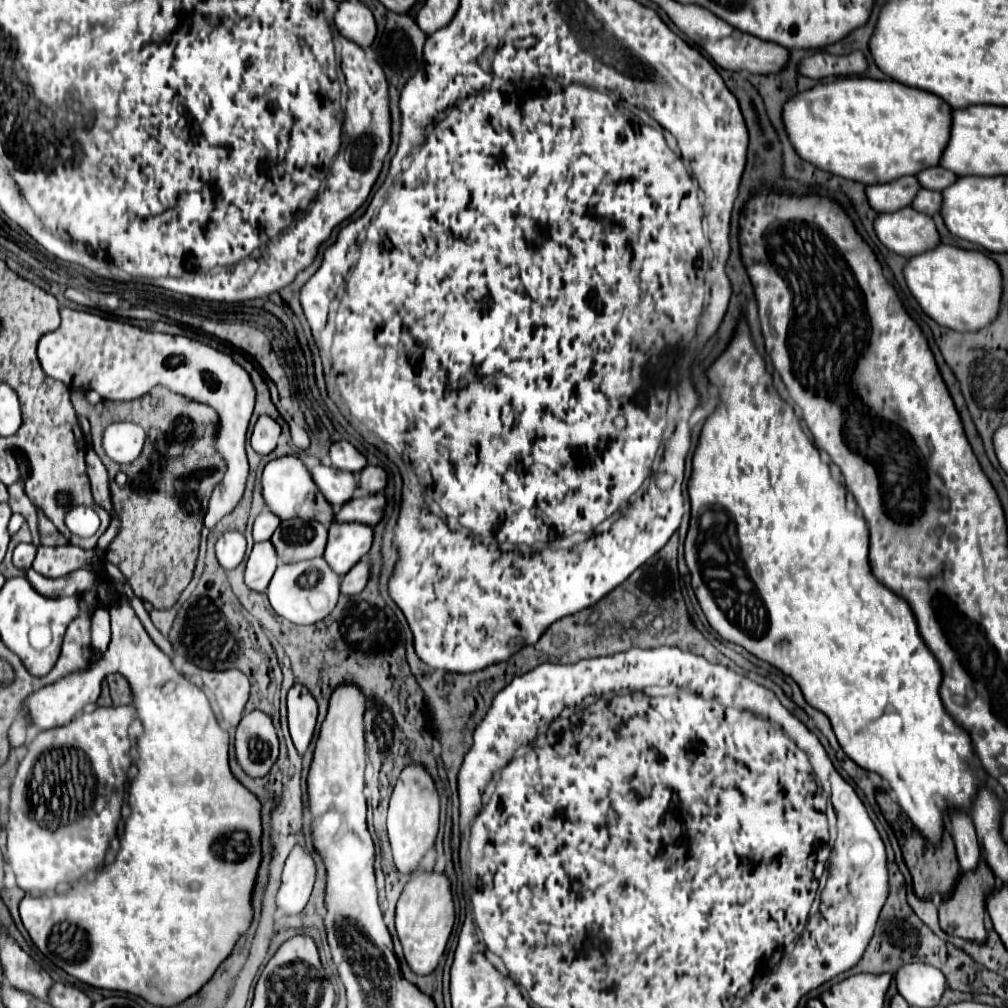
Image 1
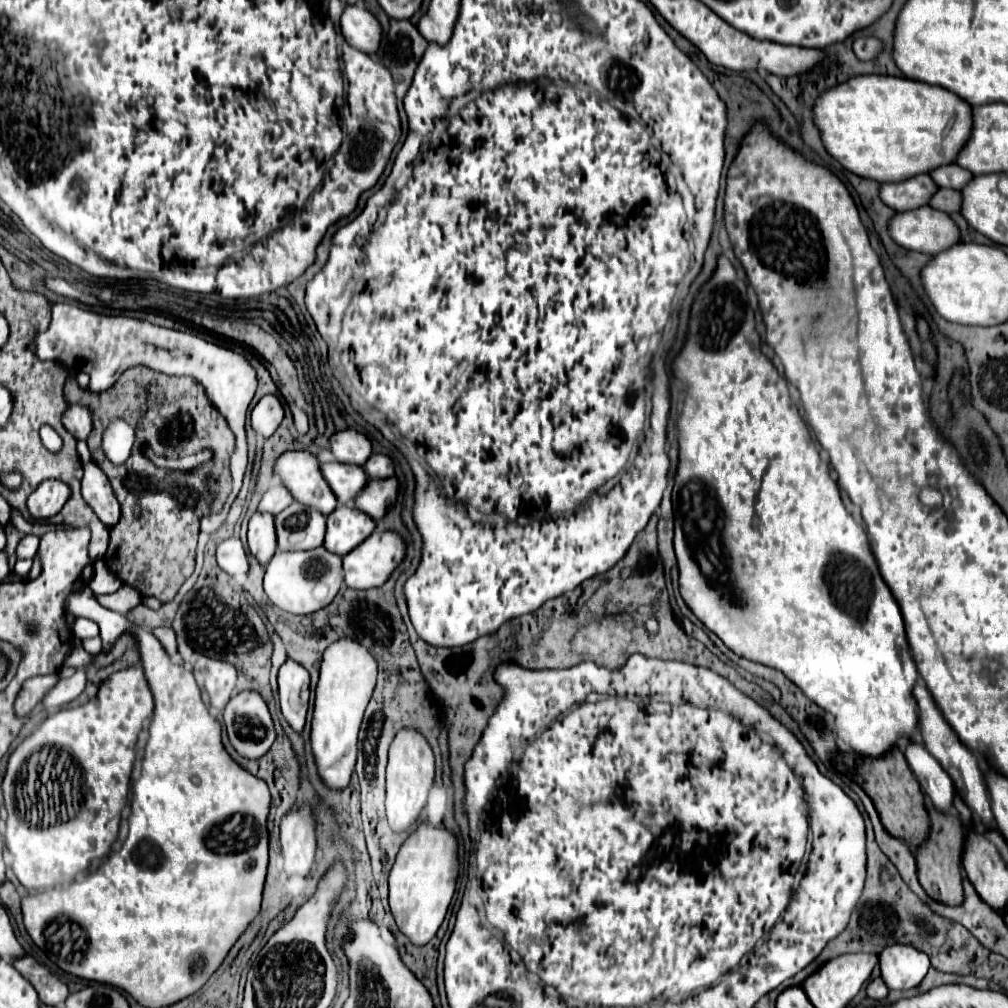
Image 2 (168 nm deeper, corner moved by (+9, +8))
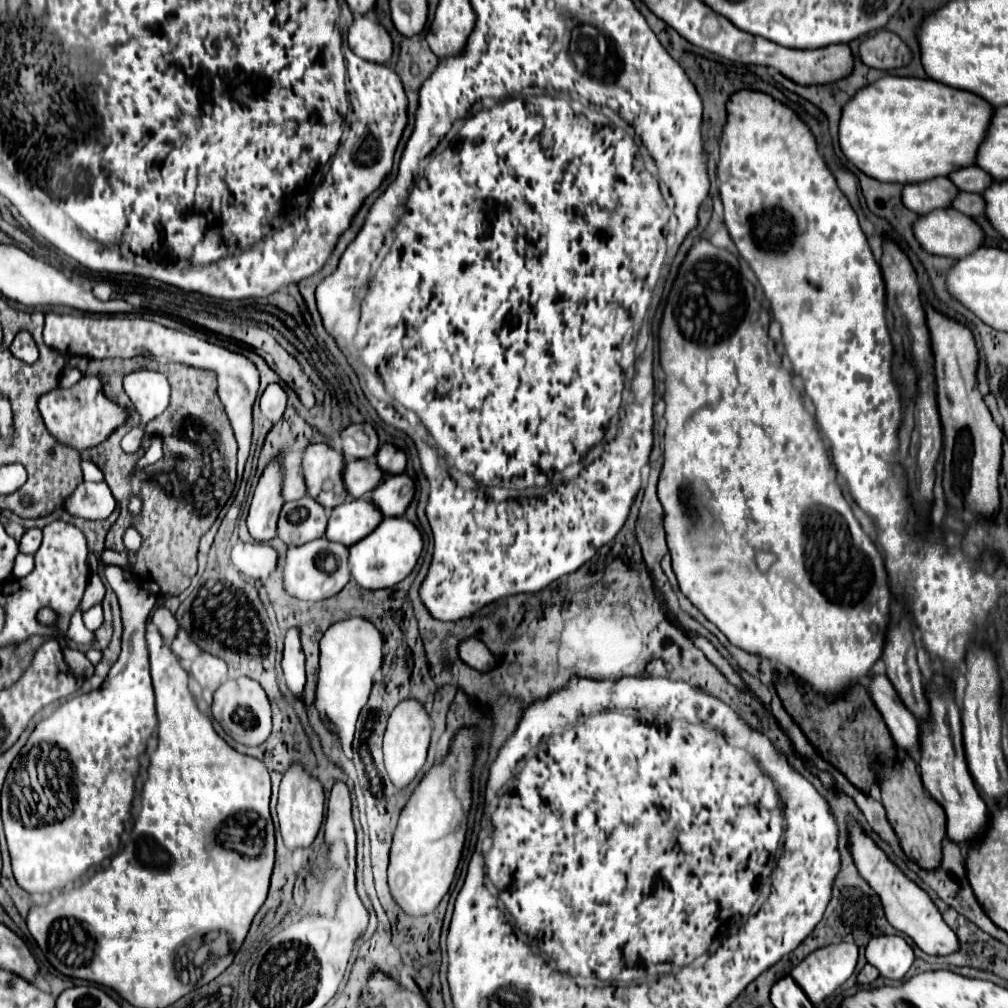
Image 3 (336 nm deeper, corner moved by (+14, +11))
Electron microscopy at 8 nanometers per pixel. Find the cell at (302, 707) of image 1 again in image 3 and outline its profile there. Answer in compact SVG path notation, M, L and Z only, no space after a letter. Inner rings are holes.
M294 629L286 633L286 643L282 653L282 671L284 671L284 679L290 693L300 699L304 693L306 673L304 673L304 653L300 649L300 639Z

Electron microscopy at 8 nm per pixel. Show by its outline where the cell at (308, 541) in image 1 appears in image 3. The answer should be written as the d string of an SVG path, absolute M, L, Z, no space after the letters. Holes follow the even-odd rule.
M302 497L298 501L284 503L276 533L286 545L302 545L324 537L326 521L328 517L324 507L312 501L312 497Z

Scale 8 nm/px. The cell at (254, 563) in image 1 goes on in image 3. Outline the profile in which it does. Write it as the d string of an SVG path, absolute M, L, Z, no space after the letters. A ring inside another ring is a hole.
M274 461L260 477L246 519L248 531L256 541L268 543L276 535L276 521L282 505L284 501L280 497L280 461Z

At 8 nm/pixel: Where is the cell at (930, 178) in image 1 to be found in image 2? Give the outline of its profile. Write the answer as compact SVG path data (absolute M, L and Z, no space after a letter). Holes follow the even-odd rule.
M949 164L949 166L941 166L937 170L931 172L931 178L941 186L941 188L953 188L953 190L961 190L965 188L965 184L969 184L969 180L973 178L973 174L957 164Z

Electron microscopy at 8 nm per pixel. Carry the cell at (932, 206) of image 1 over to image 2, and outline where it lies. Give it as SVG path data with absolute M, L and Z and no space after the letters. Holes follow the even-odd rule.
M939 188L937 194L931 198L931 204L935 210L953 214L953 212L961 212L961 192L959 190L951 190L951 188Z

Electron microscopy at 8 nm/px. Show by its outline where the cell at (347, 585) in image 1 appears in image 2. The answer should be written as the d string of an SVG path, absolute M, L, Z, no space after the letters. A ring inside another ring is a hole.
M375 530L365 542L361 542L343 558L345 584L357 590L383 586L389 580L389 576L399 568L399 564L405 560L405 554L407 554L407 544L401 538L401 534L393 530Z

